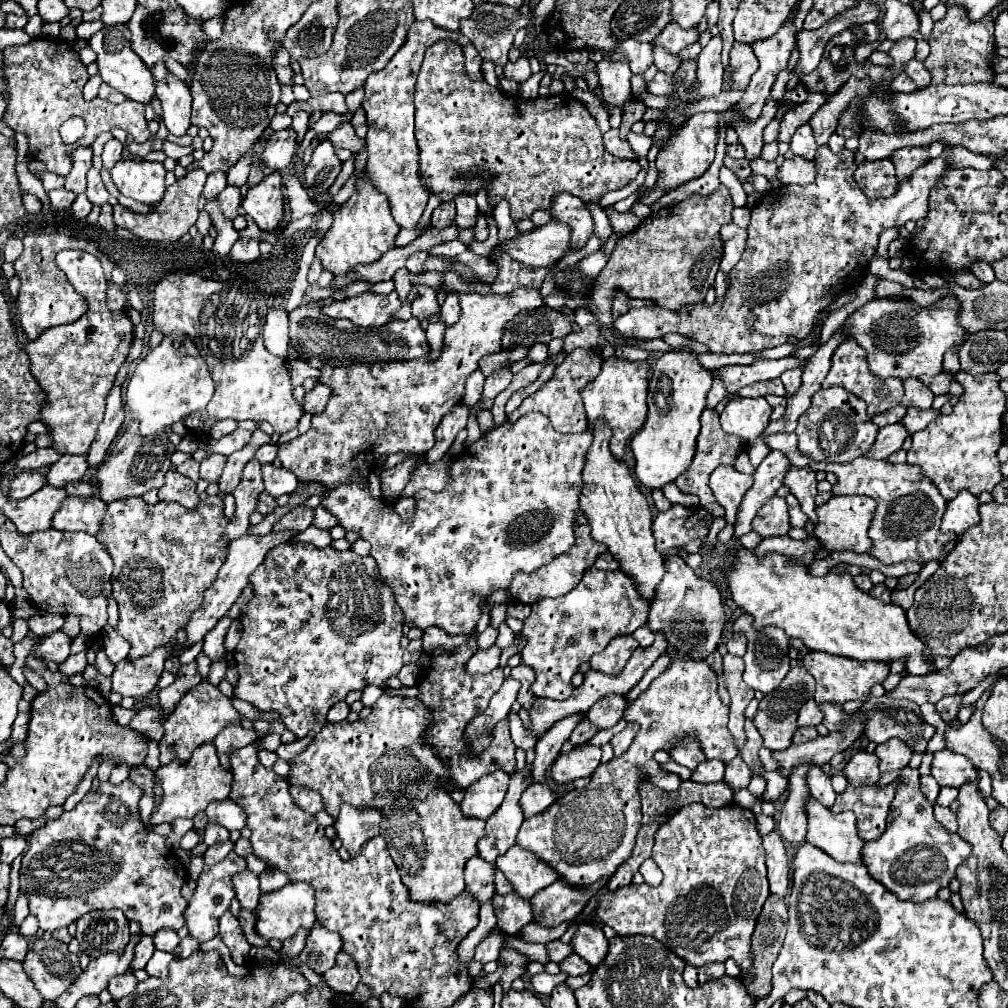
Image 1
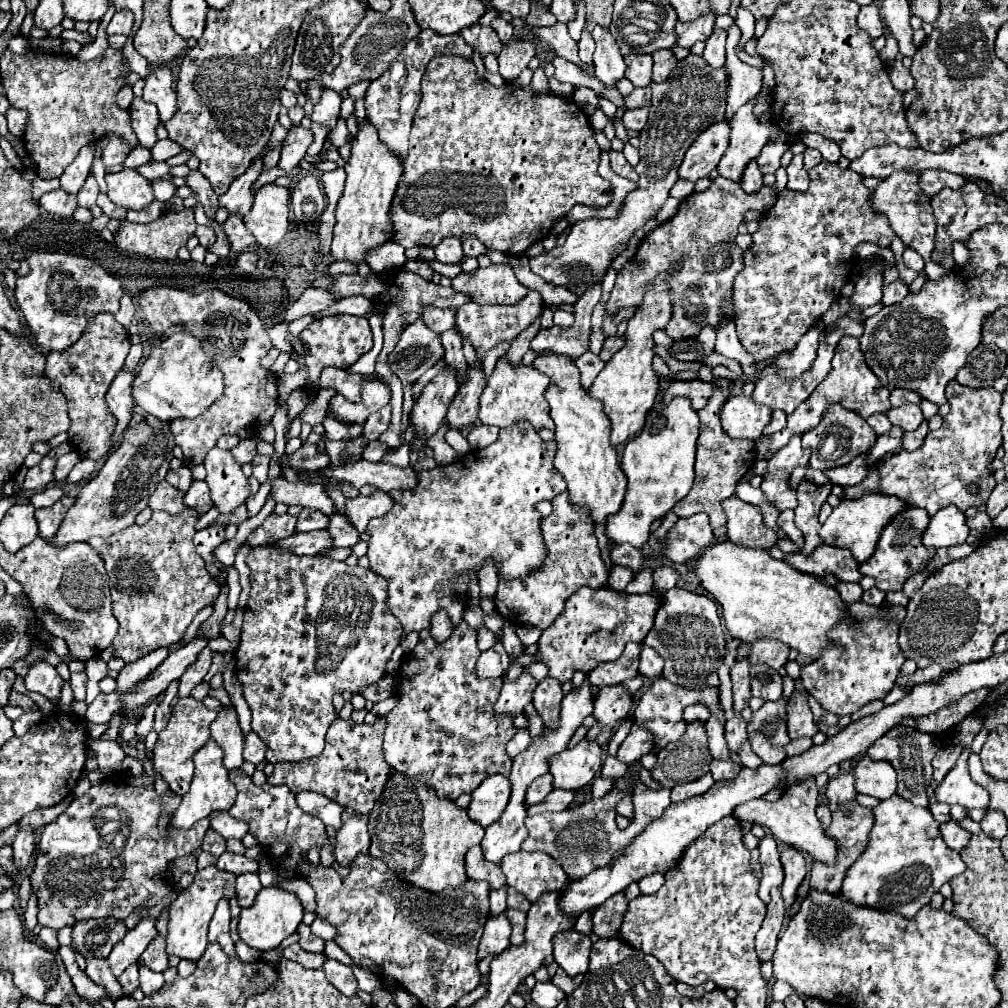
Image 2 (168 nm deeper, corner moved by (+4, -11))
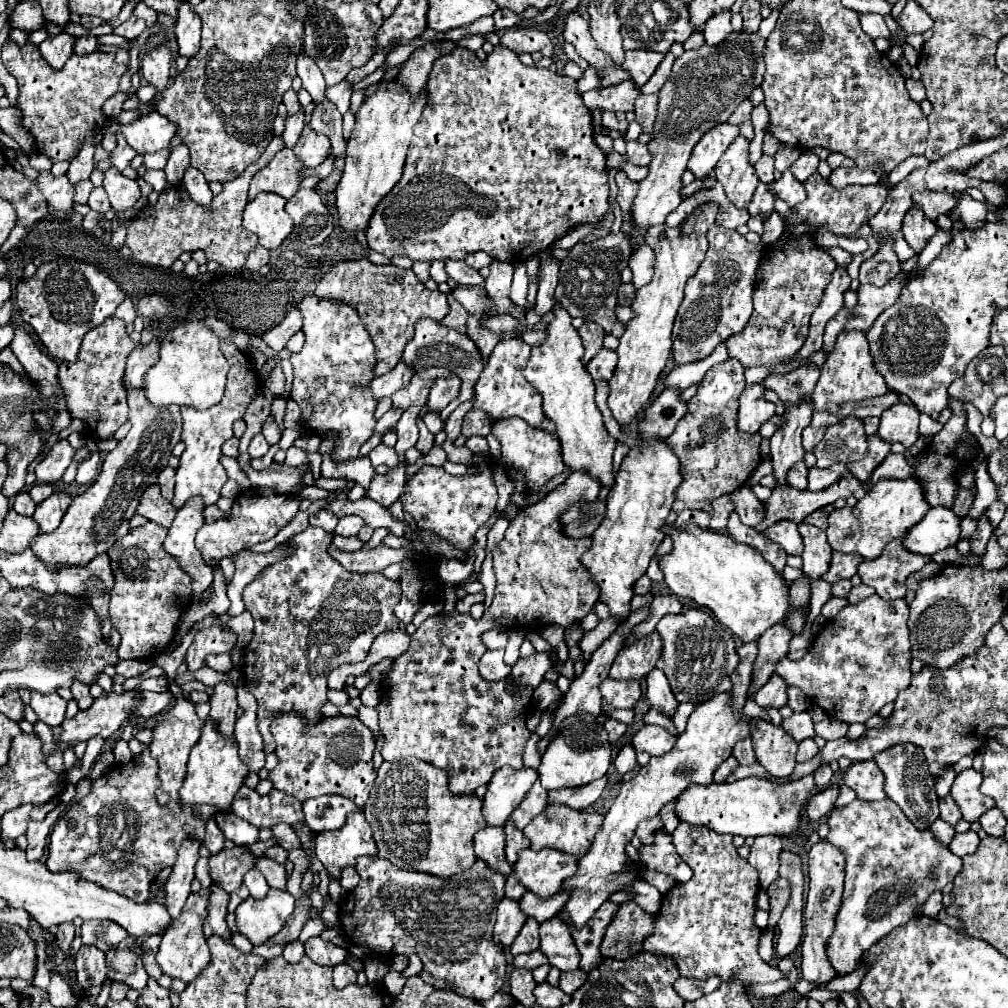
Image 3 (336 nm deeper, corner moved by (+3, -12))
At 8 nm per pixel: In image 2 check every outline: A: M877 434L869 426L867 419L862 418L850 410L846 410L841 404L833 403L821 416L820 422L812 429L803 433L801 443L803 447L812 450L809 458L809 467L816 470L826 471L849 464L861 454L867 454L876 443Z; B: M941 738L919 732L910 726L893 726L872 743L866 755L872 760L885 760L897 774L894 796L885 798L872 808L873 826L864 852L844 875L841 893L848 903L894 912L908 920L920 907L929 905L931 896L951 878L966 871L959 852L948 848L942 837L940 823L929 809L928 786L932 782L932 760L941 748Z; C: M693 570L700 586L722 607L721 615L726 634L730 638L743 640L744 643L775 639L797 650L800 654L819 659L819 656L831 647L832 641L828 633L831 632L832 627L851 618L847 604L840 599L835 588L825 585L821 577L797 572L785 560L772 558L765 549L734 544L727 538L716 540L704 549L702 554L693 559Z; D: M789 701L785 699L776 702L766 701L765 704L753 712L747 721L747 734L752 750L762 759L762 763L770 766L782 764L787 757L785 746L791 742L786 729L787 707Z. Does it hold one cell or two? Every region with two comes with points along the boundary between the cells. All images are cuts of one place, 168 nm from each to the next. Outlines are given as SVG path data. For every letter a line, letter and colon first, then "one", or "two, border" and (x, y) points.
A: one
B: two, border (895, 794), (919, 807), (928, 808)
C: one
D: one

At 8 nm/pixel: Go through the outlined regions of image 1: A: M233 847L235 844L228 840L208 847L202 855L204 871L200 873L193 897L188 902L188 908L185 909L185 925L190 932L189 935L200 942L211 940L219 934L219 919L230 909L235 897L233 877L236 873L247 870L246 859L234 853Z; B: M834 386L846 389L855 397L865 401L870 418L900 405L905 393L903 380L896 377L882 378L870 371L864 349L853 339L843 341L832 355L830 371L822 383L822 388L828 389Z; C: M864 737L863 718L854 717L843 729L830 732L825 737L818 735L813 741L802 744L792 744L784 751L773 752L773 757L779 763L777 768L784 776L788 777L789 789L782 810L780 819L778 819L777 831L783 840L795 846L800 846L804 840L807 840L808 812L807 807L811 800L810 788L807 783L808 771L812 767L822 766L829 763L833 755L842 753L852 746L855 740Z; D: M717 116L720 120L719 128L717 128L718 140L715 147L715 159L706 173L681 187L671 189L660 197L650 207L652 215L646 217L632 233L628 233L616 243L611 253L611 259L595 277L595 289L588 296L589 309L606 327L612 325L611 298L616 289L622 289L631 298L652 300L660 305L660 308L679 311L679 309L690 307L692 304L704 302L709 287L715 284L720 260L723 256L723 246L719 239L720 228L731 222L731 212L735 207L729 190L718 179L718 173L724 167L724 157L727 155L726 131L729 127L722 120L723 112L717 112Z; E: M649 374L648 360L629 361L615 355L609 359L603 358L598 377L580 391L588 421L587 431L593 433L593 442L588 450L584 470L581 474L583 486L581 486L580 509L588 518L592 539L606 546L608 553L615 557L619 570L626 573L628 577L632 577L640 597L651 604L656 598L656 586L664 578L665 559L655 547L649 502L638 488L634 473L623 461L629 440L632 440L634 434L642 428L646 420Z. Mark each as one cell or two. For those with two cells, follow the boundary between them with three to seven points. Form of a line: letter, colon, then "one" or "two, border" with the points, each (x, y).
A: two, border (233, 850), (218, 862), (205, 866)
B: one
C: two, border (817, 765), (812, 762), (797, 764), (786, 776)
D: two, border (721, 184), (710, 194), (692, 194), (673, 205), (664, 206), (652, 213)
E: two, border (593, 432), (592, 426), (601, 419), (611, 431), (609, 451), (622, 460)

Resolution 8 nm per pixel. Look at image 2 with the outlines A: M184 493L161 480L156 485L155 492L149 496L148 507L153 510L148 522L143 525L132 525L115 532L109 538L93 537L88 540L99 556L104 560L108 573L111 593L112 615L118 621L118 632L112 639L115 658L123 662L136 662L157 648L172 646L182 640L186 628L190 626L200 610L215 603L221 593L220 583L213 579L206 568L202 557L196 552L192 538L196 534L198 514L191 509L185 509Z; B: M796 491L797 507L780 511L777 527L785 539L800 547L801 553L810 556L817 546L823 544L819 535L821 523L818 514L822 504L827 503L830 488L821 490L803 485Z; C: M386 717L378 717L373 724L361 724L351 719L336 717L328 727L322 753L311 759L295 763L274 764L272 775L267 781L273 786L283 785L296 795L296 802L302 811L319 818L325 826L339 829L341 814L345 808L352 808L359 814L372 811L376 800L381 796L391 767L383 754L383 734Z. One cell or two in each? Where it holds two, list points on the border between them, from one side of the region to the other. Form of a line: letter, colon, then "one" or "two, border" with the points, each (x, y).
A: two, border (184, 508), (182, 511), (173, 514), (163, 510), (153, 511)
B: two, border (794, 508), (794, 522), (801, 531), (803, 538), (801, 549)
C: two, border (297, 795), (302, 790), (315, 791), (322, 793), (345, 807)

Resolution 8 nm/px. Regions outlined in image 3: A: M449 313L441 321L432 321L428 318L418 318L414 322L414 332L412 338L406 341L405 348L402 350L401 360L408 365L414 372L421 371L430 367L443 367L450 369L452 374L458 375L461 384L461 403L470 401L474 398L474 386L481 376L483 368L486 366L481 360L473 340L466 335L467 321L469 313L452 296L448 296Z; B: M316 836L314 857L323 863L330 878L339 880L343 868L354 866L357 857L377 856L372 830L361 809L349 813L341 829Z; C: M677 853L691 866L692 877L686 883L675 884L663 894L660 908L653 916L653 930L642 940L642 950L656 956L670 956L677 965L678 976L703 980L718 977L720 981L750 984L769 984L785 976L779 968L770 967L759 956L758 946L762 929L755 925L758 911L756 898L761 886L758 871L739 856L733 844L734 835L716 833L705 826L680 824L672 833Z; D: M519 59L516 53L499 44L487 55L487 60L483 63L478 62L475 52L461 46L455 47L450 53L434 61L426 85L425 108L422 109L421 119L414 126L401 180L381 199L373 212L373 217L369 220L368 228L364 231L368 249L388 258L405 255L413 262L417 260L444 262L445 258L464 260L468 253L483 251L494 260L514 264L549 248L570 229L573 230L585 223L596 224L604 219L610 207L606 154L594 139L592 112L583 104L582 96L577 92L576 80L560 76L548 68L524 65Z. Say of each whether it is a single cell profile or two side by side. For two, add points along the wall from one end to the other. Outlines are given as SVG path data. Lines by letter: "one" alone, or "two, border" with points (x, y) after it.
A: two, border (438, 322), (447, 328), (453, 328), (465, 334)
B: one
C: one
D: one

